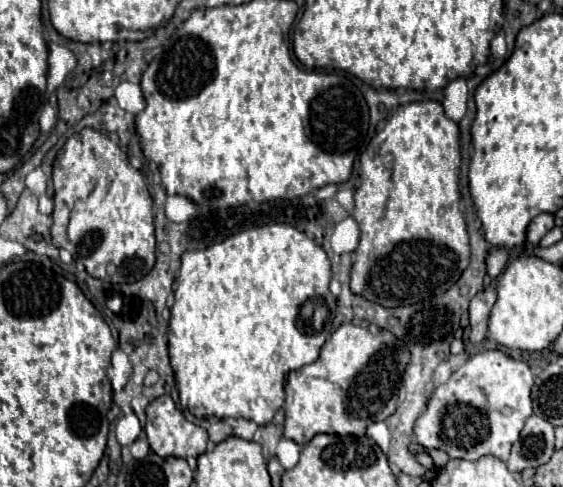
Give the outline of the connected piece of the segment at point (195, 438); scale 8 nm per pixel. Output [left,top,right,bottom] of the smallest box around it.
[145,394,209,458]

